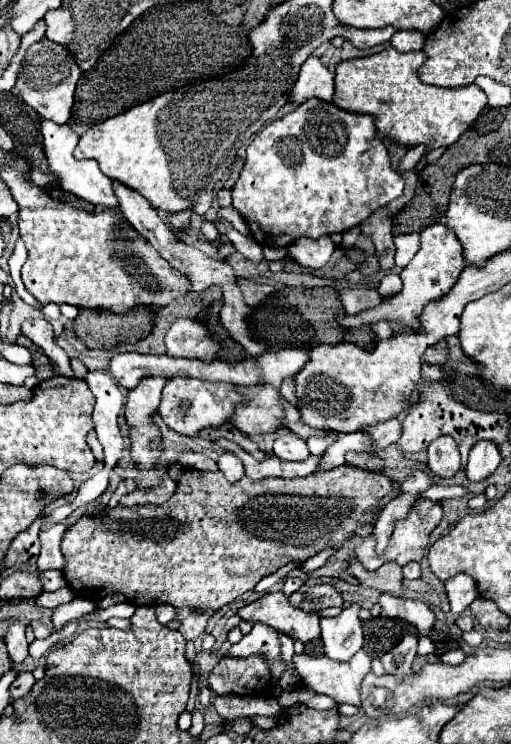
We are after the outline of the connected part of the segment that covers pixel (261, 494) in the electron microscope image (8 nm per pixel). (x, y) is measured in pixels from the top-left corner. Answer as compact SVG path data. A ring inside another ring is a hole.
M348 463L290 479L266 477L254 481L244 475L238 483L228 483L220 471L182 469L174 495L162 505L116 505L82 515L64 533L62 555L66 565L62 573L78 597L96 601L122 593L136 607L170 603L178 609L178 619L182 621L178 631L184 639L196 639L216 609L254 589L262 577L292 561L306 561L324 549L340 549L344 543L356 539L356 529L374 521L380 499L384 499L392 487L394 481L384 471L366 471Z

